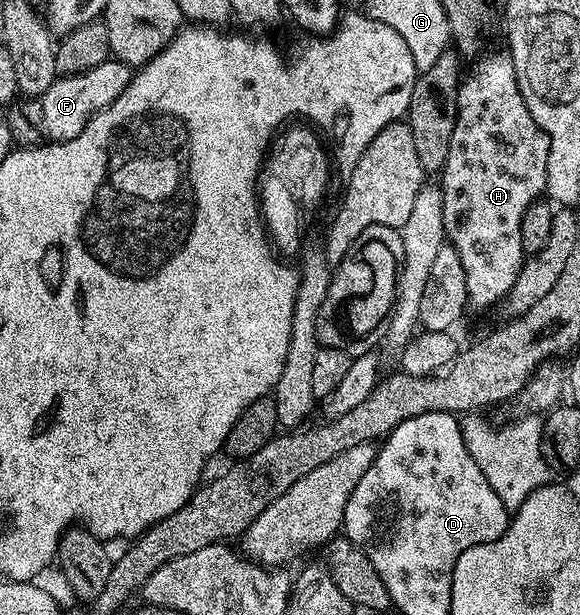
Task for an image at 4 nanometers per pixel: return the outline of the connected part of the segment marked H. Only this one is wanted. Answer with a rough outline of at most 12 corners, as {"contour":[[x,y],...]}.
{"contour":[[509,52],[461,78],[440,172],[469,308],[505,302],[548,135]]}

